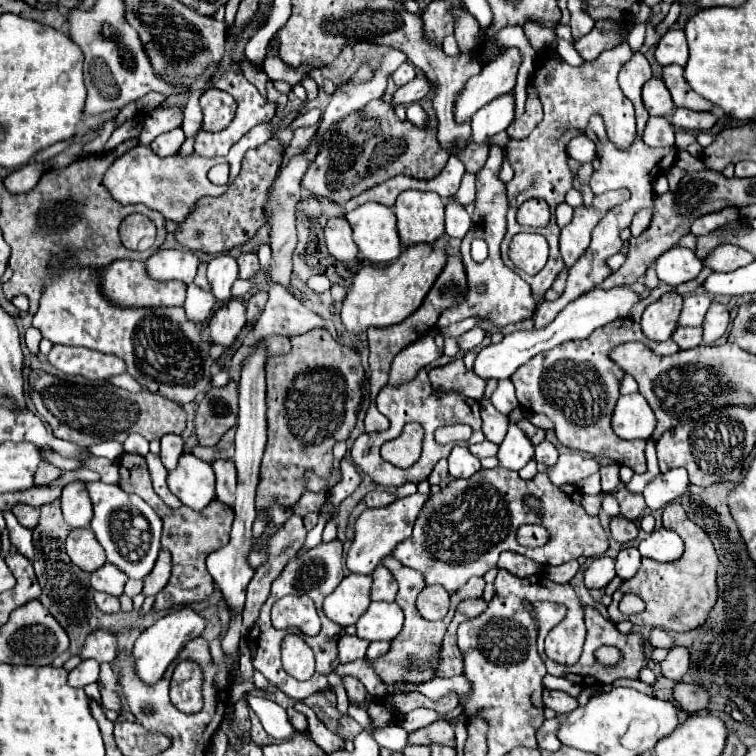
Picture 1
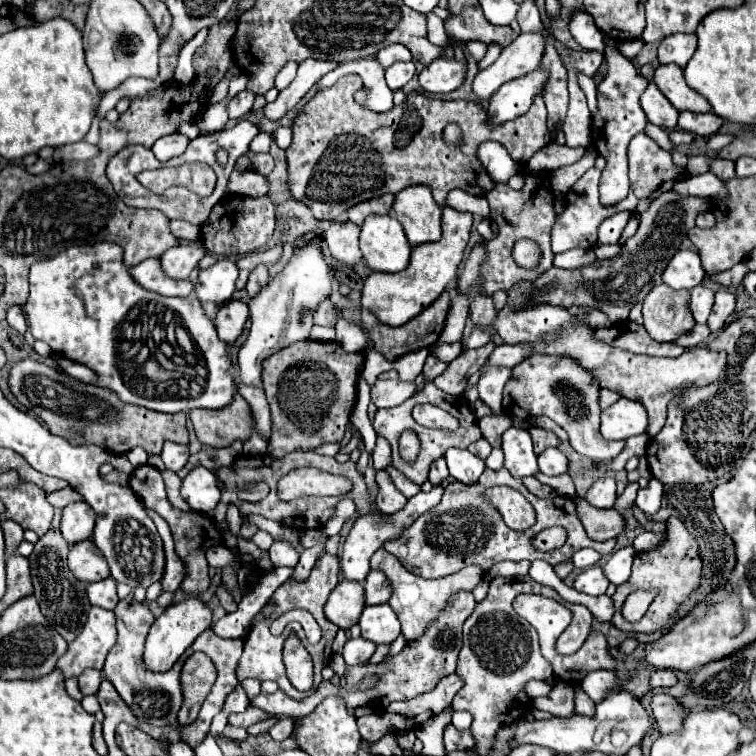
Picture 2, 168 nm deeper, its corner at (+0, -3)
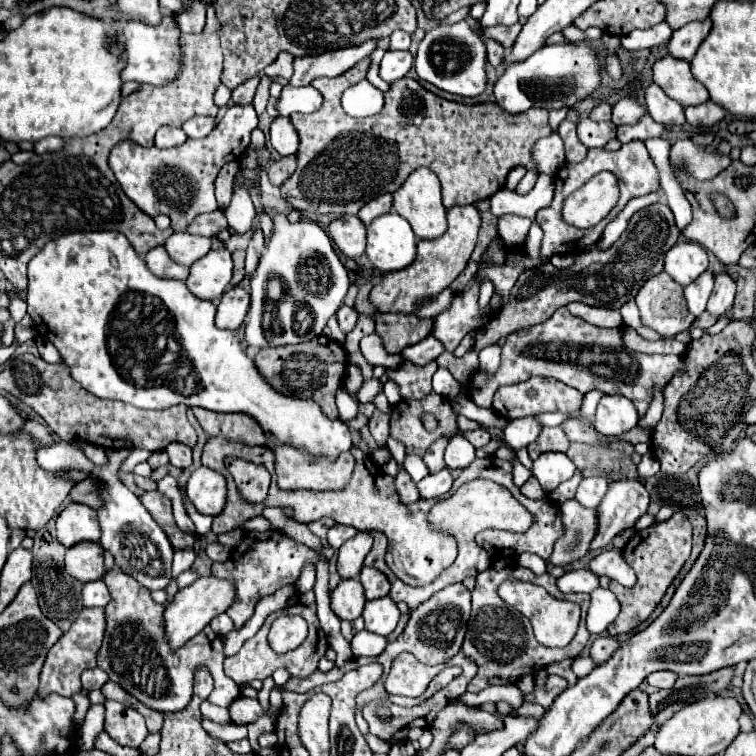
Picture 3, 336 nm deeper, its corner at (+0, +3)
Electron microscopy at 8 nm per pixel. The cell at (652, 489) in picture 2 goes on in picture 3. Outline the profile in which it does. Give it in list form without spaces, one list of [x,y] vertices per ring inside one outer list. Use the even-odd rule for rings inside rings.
[[[614,480],[602,498],[598,510],[598,530],[590,548],[606,548],[612,538],[628,528],[648,510],[648,492],[640,480]]]

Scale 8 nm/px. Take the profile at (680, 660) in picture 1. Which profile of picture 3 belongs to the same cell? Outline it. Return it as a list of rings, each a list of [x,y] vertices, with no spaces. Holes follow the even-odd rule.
[[[664,670],[664,672],[654,672],[654,674],[650,674],[646,680],[648,680],[648,684],[650,686],[654,686],[654,688],[670,688],[674,682],[676,682],[676,674],[674,672],[668,672],[668,670]]]

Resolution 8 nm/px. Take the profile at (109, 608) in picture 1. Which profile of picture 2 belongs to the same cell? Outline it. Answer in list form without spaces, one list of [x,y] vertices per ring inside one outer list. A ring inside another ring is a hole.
[[[92,606],[92,610],[88,612],[88,622],[82,628],[82,632],[78,634],[78,638],[68,646],[68,652],[58,660],[56,668],[60,668],[64,672],[64,676],[80,676],[86,668],[102,668],[106,654],[110,652],[110,648],[116,642],[116,618],[114,612],[110,610],[102,610],[100,606]]]

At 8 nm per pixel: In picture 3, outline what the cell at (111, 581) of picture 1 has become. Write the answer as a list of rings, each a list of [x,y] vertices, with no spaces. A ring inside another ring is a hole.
[[[102,580],[88,582],[82,588],[82,604],[86,608],[104,608],[110,602],[110,592]]]

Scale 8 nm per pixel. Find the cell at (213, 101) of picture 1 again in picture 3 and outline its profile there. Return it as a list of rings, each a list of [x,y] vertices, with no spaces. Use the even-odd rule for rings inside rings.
[[[254,76],[250,80],[246,80],[244,84],[240,84],[236,90],[232,90],[232,102],[234,104],[250,104],[254,98],[254,92],[258,88],[260,76]]]

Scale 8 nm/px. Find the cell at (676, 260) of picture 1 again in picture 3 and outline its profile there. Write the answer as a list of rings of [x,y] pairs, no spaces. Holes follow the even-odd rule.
[[[678,242],[666,252],[664,270],[680,284],[688,286],[698,274],[708,268],[708,256],[700,244]]]

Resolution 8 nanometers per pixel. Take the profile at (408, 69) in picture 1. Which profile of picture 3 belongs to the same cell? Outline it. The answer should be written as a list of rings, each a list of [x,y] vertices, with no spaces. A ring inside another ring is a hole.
[[[388,50],[382,58],[382,64],[380,64],[380,78],[386,82],[400,80],[408,74],[408,70],[412,68],[412,62],[414,62],[414,58],[410,52]]]

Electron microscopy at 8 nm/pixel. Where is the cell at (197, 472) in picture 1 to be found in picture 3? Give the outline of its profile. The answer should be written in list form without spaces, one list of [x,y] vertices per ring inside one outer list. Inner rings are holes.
[[[200,466],[192,472],[186,484],[186,494],[200,514],[218,516],[226,504],[226,478],[206,466]]]

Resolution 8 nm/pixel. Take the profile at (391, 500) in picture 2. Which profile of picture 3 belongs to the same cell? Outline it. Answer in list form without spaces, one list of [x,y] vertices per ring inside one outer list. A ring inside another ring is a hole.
[[[400,470],[398,476],[396,476],[396,490],[402,498],[404,504],[412,504],[412,502],[418,502],[420,500],[420,494],[418,494],[418,488],[416,484],[412,482],[412,478],[408,476],[406,470]]]

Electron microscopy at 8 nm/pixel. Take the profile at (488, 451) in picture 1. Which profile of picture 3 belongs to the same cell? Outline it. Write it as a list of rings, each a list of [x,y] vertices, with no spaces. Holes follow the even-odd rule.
[[[484,428],[464,432],[464,438],[466,438],[474,448],[480,448],[480,446],[484,446],[484,444],[488,444],[488,442],[490,442],[490,434],[488,434]]]

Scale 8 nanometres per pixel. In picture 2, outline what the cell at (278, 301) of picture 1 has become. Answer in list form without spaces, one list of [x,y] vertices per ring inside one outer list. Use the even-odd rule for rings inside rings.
[[[314,324],[314,326],[312,326],[312,330],[310,330],[310,336],[308,336],[308,340],[319,342],[334,341],[335,335],[334,327],[318,326],[318,324]]]

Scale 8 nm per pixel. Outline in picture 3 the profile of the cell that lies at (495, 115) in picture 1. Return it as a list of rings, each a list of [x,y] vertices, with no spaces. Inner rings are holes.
[[[562,42],[544,46],[534,52],[530,58],[510,64],[494,84],[496,104],[510,114],[526,112],[528,108],[546,108],[558,110],[562,106],[574,108],[578,102],[590,98],[602,84],[604,66],[600,62],[598,50],[594,50],[588,42]],[[536,86],[538,86],[538,100],[536,100]]]

